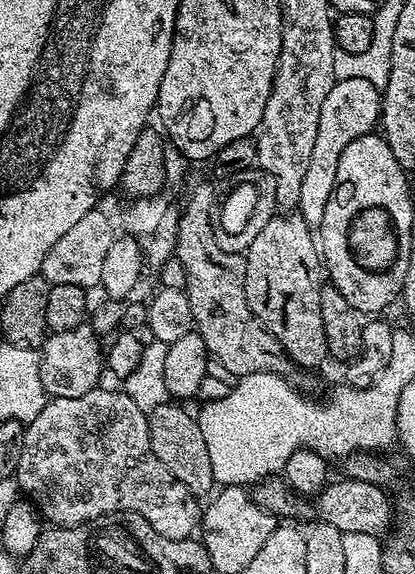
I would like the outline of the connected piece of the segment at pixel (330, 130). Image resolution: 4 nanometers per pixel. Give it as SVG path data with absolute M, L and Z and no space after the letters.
M340 77L334 87L330 87L330 95L326 95L326 103L322 103L322 116L318 121L318 136L314 139L314 152L310 157L310 171L302 185L300 205L308 208L306 220L309 226L319 227L324 218L326 203L330 203L330 195L336 186L336 168L338 159L354 139L373 132L377 128L382 112L382 93L377 82L361 77Z

